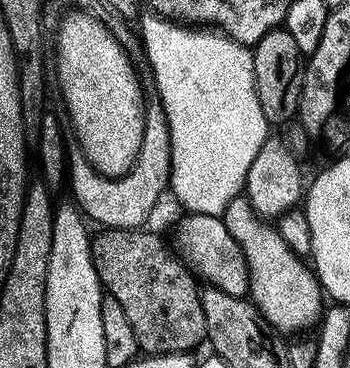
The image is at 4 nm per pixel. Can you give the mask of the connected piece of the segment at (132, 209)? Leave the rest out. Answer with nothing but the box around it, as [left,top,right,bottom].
[71,100,172,230]

